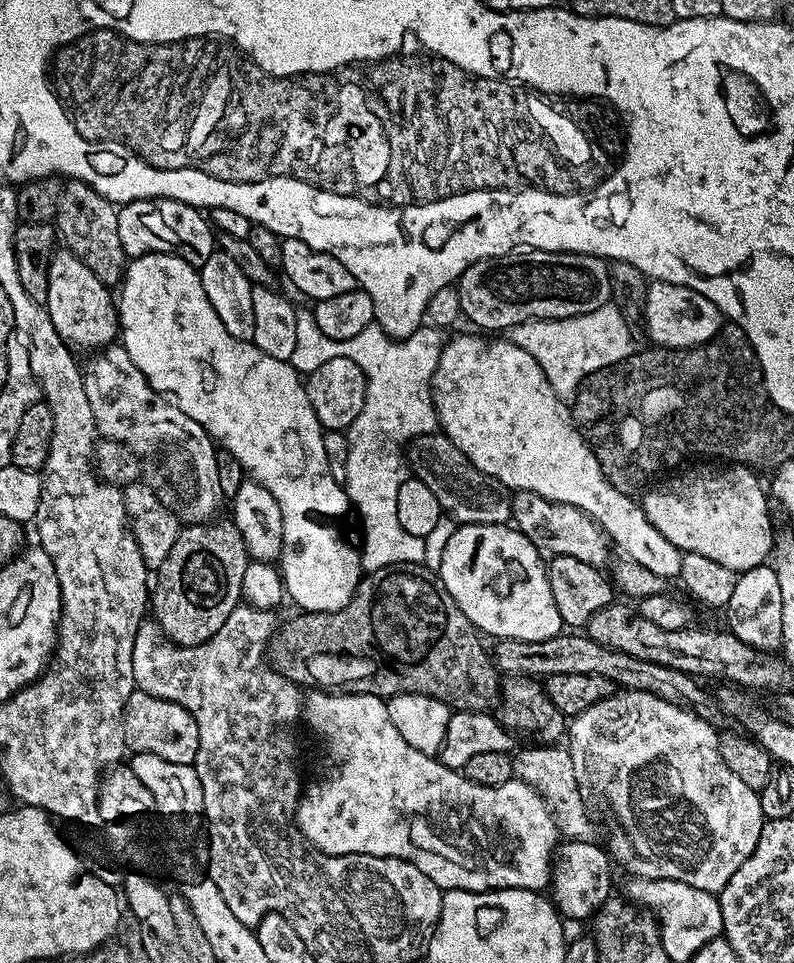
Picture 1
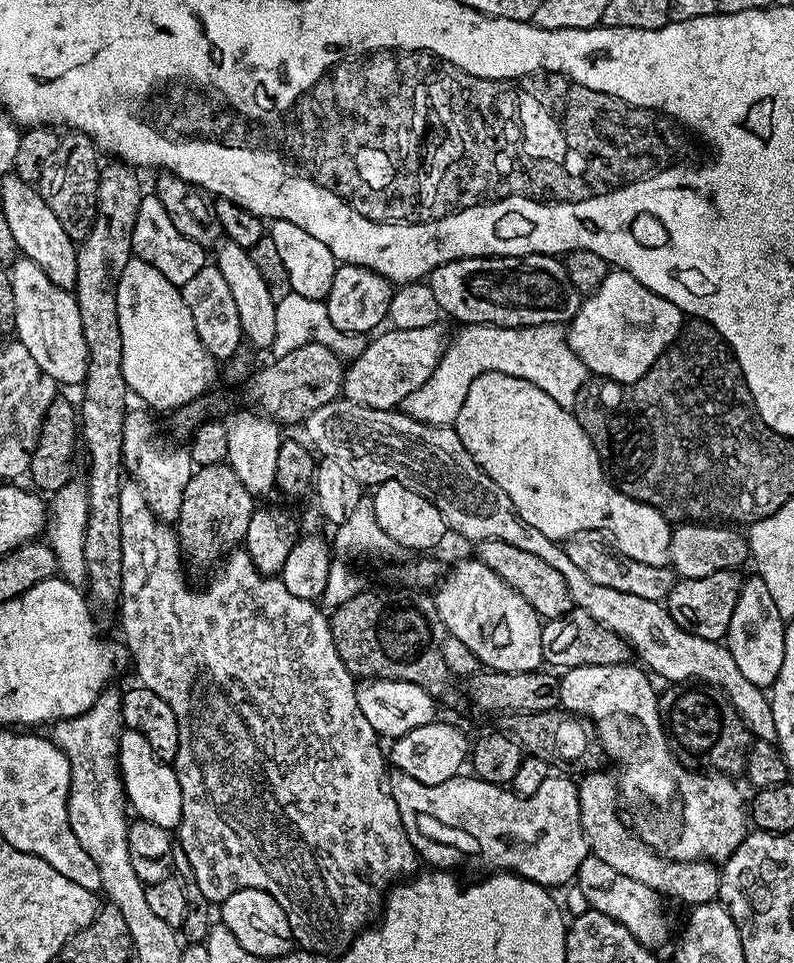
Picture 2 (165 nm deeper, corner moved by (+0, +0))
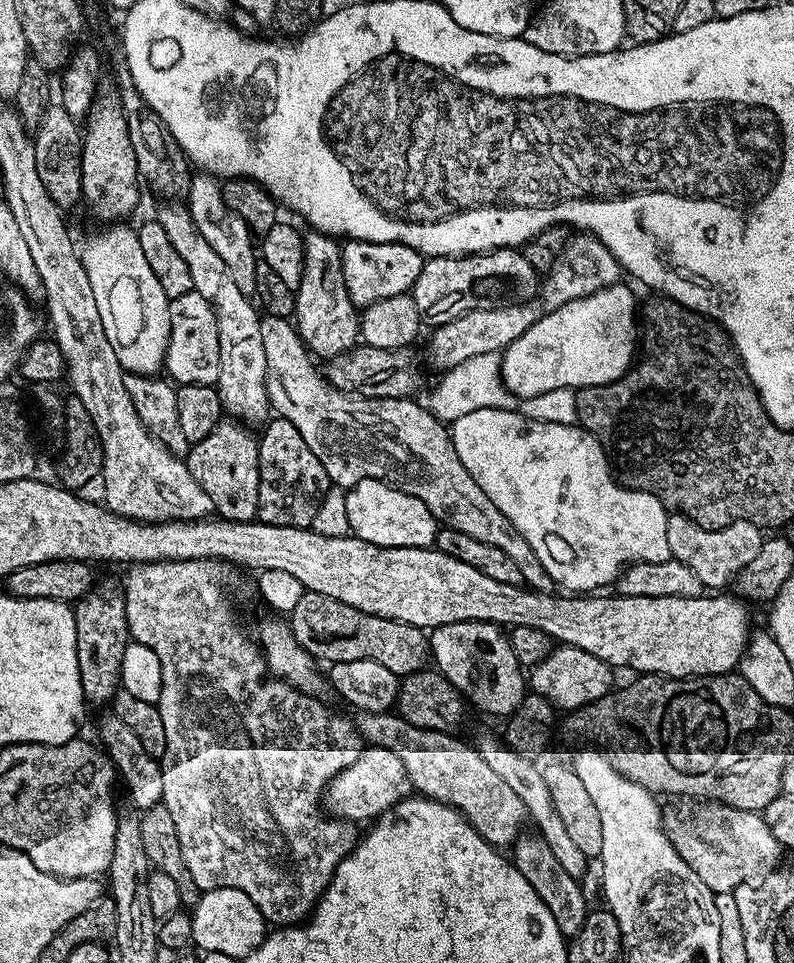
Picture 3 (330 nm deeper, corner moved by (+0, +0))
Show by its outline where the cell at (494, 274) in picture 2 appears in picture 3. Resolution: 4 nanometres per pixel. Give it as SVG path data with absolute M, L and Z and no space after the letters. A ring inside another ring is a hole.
M498 248L466 256L434 256L425 259L422 274L418 274L410 295L414 298L414 306L418 306L421 321L428 326L439 326L463 312L502 308L506 304L531 300L537 288L538 270L530 266L523 251Z

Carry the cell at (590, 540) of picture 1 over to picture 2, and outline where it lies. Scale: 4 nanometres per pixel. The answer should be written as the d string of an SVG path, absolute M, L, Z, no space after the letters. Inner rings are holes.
M586 530L563 541L562 547L565 554L582 570L582 574L588 575L598 586L610 586L614 590L623 590L625 594L635 594L638 598L650 598L661 602L667 601L670 590L674 590L677 575L668 564L662 566L649 566L647 562L638 562L616 547L615 543L605 533Z

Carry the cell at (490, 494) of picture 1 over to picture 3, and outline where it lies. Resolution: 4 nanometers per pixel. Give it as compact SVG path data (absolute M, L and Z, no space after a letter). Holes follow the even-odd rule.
M261 315L260 330L262 350L266 354L266 386L271 411L279 419L294 422L298 434L306 438L306 446L310 446L310 450L318 454L318 462L326 466L326 474L333 485L347 490L353 488L359 480L382 480L406 494L414 494L414 498L426 502L430 514L434 514L434 518L443 527L462 530L462 534L470 534L470 538L478 538L478 542L506 550L506 554L510 554L510 558L514 558L517 563L520 579L527 587L534 588L537 592L553 591L550 574L546 574L542 562L538 562L536 552L522 538L522 534L518 534L506 514L502 514L502 510L498 510L498 506L490 502L486 490L482 490L482 486L478 486L478 482L470 478L470 470L462 466L462 458L458 458L454 450L449 429L423 403L415 404L417 401L412 398L371 400L365 396L349 396L347 392L339 392L324 379L321 369L312 365L313 357L305 348L291 319Z

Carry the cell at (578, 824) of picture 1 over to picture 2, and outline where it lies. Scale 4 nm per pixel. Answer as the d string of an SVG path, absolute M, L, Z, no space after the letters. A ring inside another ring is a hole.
M588 770L579 777L578 806L582 818L582 830L588 839L591 855L597 856L603 862L629 878L653 889L656 893L673 896L682 900L687 906L711 904L720 895L721 869L715 863L707 860L676 861L660 856L653 848L646 846L640 837L627 823L620 821L618 804L618 784L601 770Z

